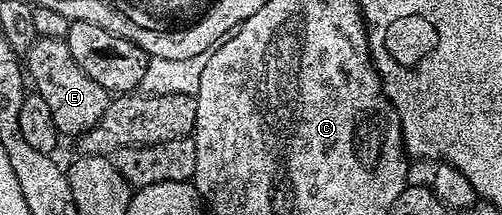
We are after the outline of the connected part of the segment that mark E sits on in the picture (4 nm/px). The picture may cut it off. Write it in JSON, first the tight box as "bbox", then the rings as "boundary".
{"bbox":[24,39,112,137],"boundary":[[[35,39],[34,44],[25,48],[24,71],[32,84],[33,90],[48,104],[52,121],[56,121],[59,136],[74,135],[80,137],[104,117],[112,101],[111,92],[105,91],[72,57],[65,39]]]}

